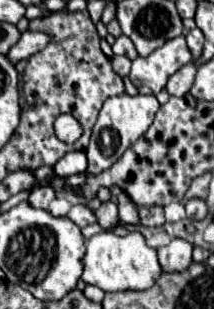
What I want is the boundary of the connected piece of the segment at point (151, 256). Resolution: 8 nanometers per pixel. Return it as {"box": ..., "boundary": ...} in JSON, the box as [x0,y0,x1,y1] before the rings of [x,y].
{"box":[81,231,161,291],"boundary":[[[103,231],[85,243],[81,279],[89,285],[97,285],[103,291],[145,291],[153,287],[161,273],[157,251],[145,243],[145,237],[139,231],[123,237],[115,235],[113,231]]]}

